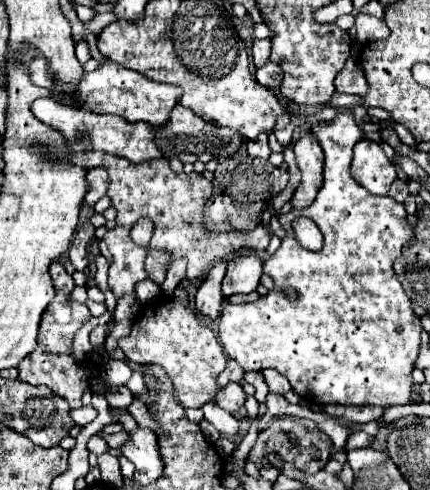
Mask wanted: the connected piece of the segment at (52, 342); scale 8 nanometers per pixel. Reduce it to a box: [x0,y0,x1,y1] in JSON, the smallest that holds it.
[18,261,94,407]

